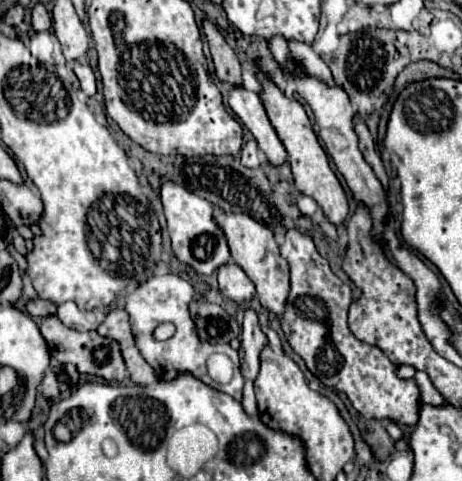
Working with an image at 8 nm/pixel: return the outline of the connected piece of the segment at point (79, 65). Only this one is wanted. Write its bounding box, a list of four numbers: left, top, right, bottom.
[73,60,95,96]

